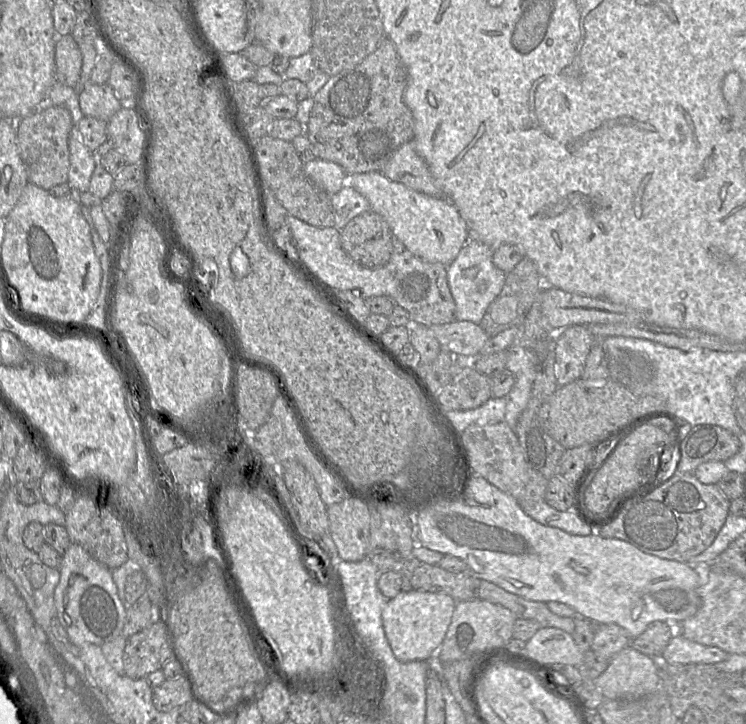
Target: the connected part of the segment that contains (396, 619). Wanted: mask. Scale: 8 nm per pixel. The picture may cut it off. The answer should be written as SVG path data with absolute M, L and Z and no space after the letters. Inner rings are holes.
M414 589L388 600L381 618L385 636L395 657L401 662L433 659L444 640L457 603L447 594Z

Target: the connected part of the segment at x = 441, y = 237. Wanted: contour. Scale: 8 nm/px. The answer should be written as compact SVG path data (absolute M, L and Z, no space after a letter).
M382 172L347 175L346 184L367 199L370 209L388 223L393 236L417 258L429 263L451 264L469 239L466 223L444 197L432 197L393 182Z

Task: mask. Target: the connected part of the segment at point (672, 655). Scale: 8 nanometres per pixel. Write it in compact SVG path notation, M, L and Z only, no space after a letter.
M675 634L662 653L668 664L715 664L730 654L715 646L705 646Z

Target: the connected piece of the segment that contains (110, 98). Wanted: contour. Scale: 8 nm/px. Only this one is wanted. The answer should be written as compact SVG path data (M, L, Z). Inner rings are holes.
M89 83L79 90L79 103L84 116L108 122L123 106L123 101L108 84Z

